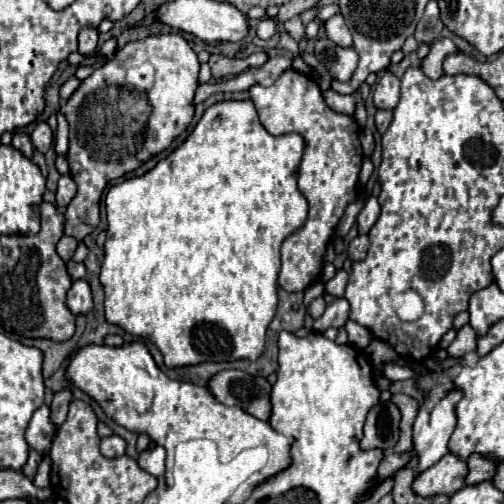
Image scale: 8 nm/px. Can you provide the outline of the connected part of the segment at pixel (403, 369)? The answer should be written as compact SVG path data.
M385 364L383 374L391 381L401 381L414 378L414 371L408 366L400 366L397 364Z

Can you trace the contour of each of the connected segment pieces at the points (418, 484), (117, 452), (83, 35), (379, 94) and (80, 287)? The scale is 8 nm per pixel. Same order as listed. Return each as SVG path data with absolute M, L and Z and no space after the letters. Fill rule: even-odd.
M447 453L441 461L437 461L435 465L431 465L429 469L421 471L415 481L413 481L413 491L421 497L429 497L429 495L453 495L455 491L459 491L465 483L465 475L467 475L467 463L453 455Z
M111 435L111 437L101 439L101 453L109 459L121 457L121 455L125 455L125 441L119 435Z
M83 29L79 33L79 53L83 55L91 55L97 49L97 39L99 39L99 31L97 29Z
M385 71L379 83L375 85L373 103L377 109L393 109L397 101L399 101L399 79L391 71Z
M85 279L73 281L69 293L67 293L67 307L79 315L79 313L87 313L93 309L93 299L91 299L91 289L89 283Z

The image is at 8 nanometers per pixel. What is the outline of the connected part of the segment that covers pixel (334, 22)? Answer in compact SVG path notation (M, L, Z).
M333 15L331 19L325 21L325 31L327 31L327 37L341 45L341 47L349 47L351 45L351 31L347 29L345 21L343 21L343 15Z

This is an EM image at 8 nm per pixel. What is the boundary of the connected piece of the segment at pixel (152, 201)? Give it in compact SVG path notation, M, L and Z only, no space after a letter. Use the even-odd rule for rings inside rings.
M251 99L243 101L221 101L205 109L203 117L195 125L195 129L189 133L189 137L165 159L157 161L157 165L139 175L121 181L119 185L111 187L105 197L105 209L107 209L107 241L105 241L105 259L101 265L101 285L103 285L105 300L105 319L109 323L119 325L127 333L135 337L143 337L145 341L153 343L167 367L183 367L183 365L195 365L203 361L235 361L235 359L251 359L255 361L265 347L265 331L271 323L277 307L277 275L281 269L281 243L287 235L297 231L305 219L307 219L307 201L297 189L297 169L303 157L305 139L299 133L287 133L287 135L271 135L259 121L257 109Z

